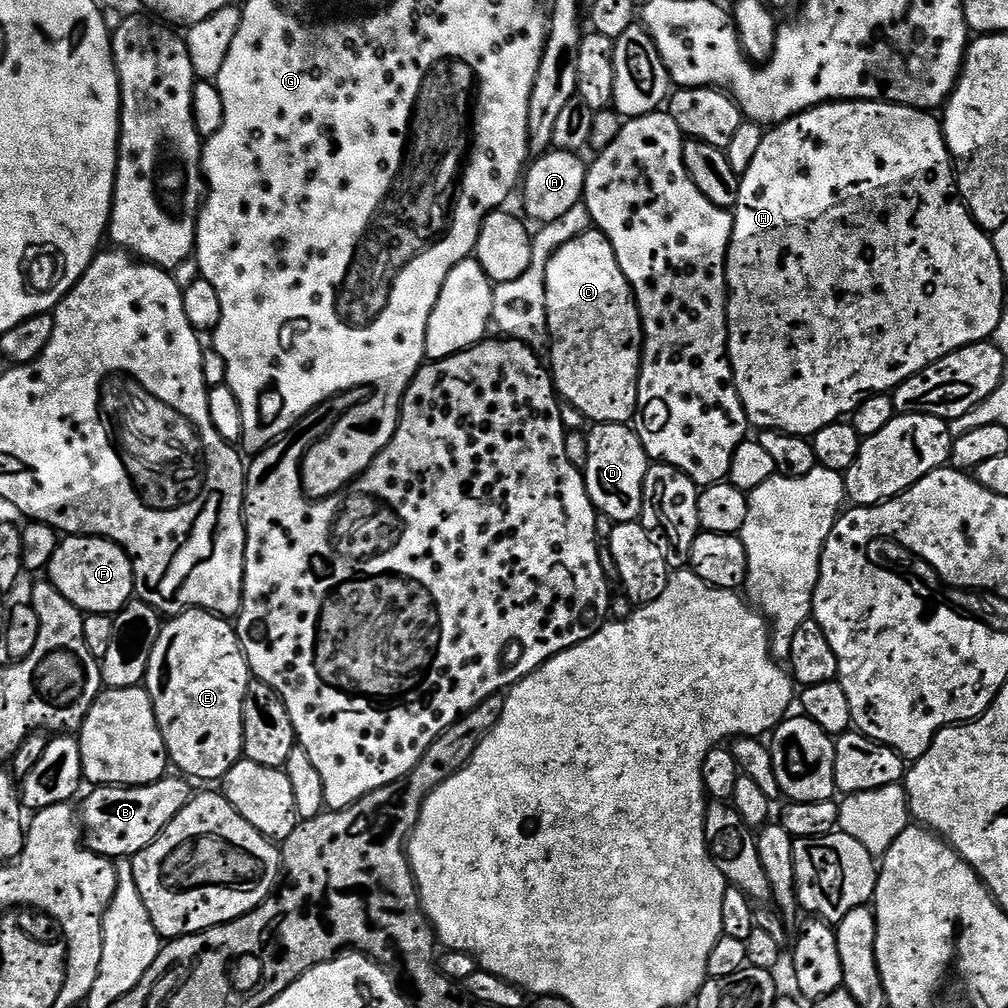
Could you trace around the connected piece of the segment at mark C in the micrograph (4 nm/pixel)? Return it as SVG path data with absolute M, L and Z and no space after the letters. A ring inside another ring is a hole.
M598 230L583 232L575 236L566 246L562 246L552 256L545 276L546 314L548 315L548 330L551 340L550 375L559 399L569 409L581 412L592 424L628 424L637 415L638 386L640 385L640 354L642 351L642 329L640 327L640 312L636 309L636 298L632 287L618 266L618 258L610 246L610 242Z

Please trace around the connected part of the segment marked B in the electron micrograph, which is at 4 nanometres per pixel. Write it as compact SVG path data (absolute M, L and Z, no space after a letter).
M165 775L164 779L153 784L93 787L84 805L78 808L82 840L88 851L107 856L115 862L146 850L146 846L150 846L150 842L154 842L154 838L158 838L158 834L162 834L170 822L174 822L176 815L193 798L193 785L179 775L172 775Z

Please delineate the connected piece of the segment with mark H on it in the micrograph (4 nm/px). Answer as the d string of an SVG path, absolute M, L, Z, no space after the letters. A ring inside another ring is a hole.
M842 100L817 104L815 108L801 112L798 116L791 116L785 124L777 124L765 131L762 146L758 146L758 154L754 154L754 162L750 162L750 170L746 170L746 174L740 177L738 202L732 221L732 241L728 247L728 361L732 363L732 380L736 384L736 393L740 396L744 412L748 415L748 423L753 429L789 432L795 436L811 438L818 430L851 417L863 400L891 393L905 380L918 375L926 366L938 362L960 348L987 341L994 334L1006 310L1004 304L1006 277L1002 274L1002 266L998 262L998 254L992 245L991 235L981 230L974 222L974 218L968 213L968 207L960 198L960 189L956 187L956 169L944 141L944 129L941 121L937 117L935 120L932 116L935 115L928 110L907 108L901 104L883 104L881 100Z

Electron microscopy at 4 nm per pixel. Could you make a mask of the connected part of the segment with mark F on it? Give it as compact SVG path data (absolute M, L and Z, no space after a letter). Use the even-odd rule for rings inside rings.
M64 536L46 569L46 576L74 607L89 616L111 616L134 599L132 557L112 540L100 536Z

